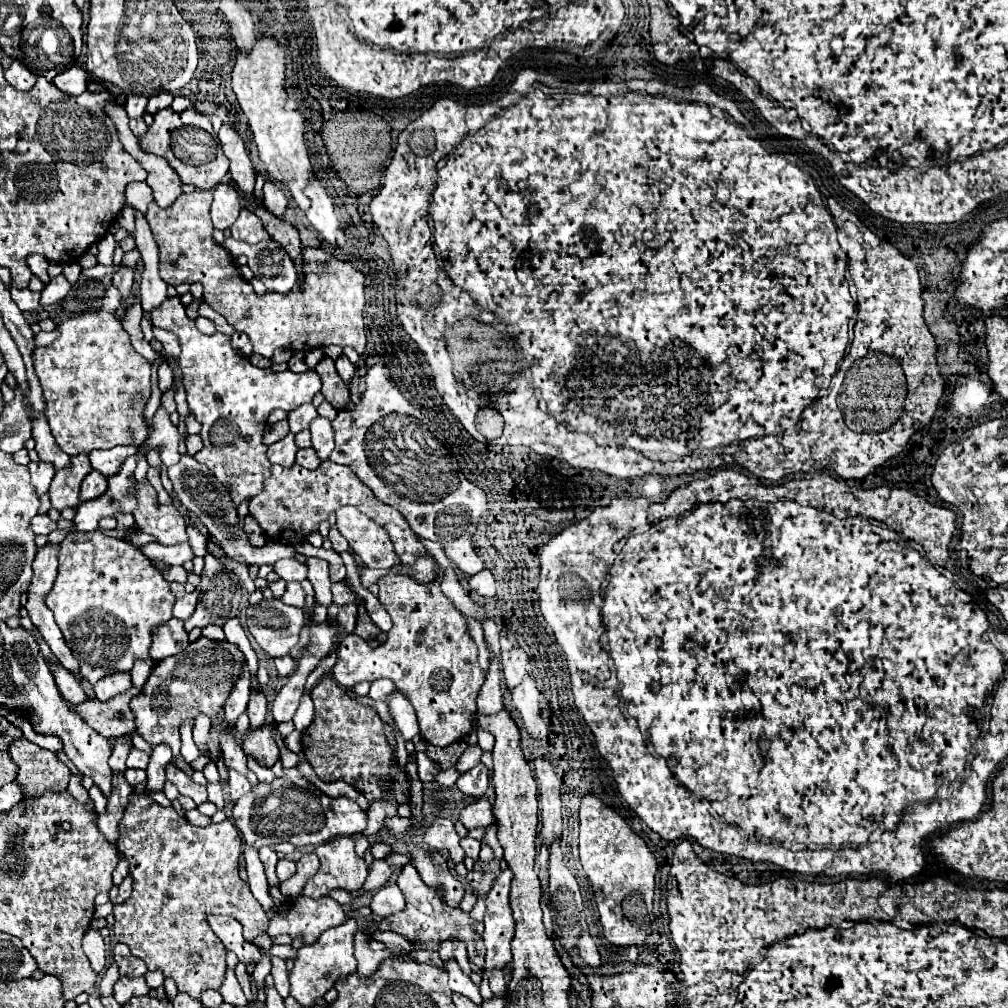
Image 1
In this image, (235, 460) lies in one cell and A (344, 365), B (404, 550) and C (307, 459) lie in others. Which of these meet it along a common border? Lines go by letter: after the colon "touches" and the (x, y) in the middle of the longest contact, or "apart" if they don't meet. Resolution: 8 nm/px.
A: apart
B: touches (263, 482)
C: apart

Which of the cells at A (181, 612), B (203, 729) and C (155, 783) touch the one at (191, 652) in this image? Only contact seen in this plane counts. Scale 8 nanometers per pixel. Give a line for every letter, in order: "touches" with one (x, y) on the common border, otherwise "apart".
A: apart
B: touches (203, 713)
C: touches (167, 745)

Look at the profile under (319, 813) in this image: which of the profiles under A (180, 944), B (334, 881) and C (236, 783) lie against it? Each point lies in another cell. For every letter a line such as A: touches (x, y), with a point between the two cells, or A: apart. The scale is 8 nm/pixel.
A: touches (238, 832)
B: touches (334, 837)
C: touches (243, 794)

